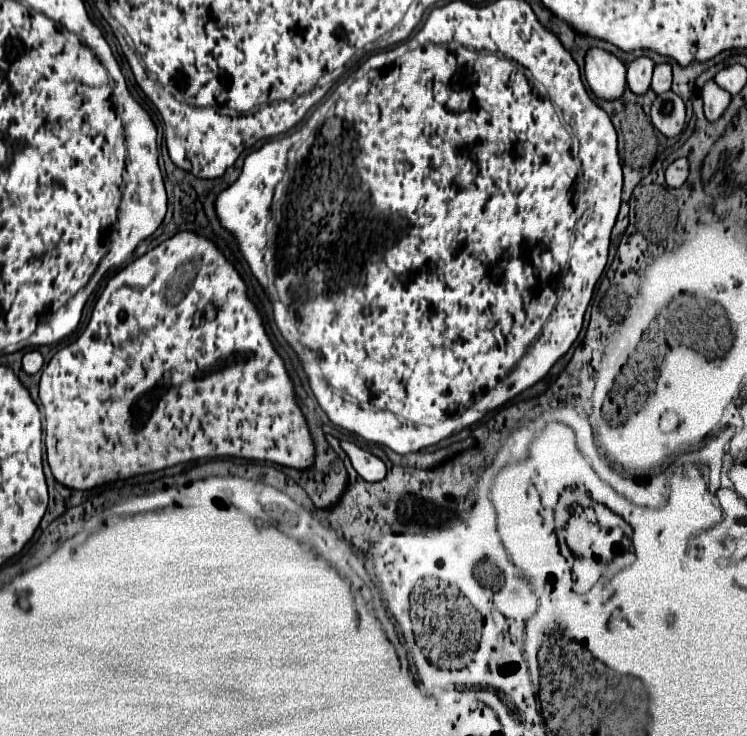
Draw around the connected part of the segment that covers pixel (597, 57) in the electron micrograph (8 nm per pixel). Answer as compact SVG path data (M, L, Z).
M590 48L586 52L584 76L598 98L622 98L626 86L626 66L614 54L602 48Z

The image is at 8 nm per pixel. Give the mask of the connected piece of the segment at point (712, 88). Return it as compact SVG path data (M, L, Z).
M708 80L708 82L702 86L700 98L702 98L702 102L704 102L704 114L706 114L706 118L708 118L710 122L718 120L718 118L724 114L724 110L728 108L728 104L730 104L730 94L724 92L724 88L716 86L714 80Z

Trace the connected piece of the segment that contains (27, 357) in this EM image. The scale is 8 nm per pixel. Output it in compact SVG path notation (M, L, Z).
M30 350L22 358L22 368L26 374L36 374L44 366L44 356L38 350Z

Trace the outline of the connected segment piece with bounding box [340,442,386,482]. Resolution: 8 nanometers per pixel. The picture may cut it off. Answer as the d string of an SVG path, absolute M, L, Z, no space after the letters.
M340 442L342 450L348 454L354 470L366 480L366 482L378 482L386 476L386 466L380 458L376 458L374 454L358 448L352 442Z

